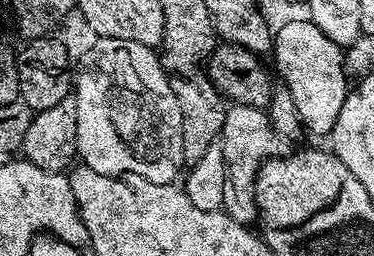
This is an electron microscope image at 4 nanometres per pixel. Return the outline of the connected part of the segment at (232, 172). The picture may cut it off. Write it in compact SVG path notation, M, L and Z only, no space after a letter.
M242 104L226 107L223 130L219 137L225 167L223 211L235 222L249 226L258 219L257 171L269 160L290 155L289 140L290 137L286 133L275 130L275 126L269 121L266 109Z

